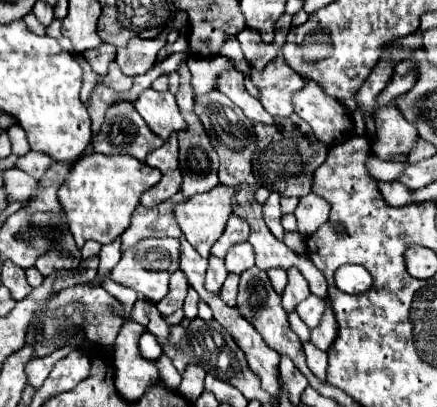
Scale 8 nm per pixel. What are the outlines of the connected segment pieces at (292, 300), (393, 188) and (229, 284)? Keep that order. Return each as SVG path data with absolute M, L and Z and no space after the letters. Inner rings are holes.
M289 267L287 275L289 275L289 283L283 291L283 307L285 307L285 311L293 311L301 299L311 295L311 291L307 287L305 277L299 273L299 269Z
M399 181L379 183L379 191L385 197L385 201L393 207L403 207L413 203L413 191L409 191L409 187L403 187Z
M229 273L223 287L221 287L221 299L227 303L227 305L237 305L237 285L239 285L239 275L233 275Z

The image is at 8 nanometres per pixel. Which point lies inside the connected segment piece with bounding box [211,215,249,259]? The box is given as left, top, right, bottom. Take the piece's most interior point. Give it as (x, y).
(237, 230)

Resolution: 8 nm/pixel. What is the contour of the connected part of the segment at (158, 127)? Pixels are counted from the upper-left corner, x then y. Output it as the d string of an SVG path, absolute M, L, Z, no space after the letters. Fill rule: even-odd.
M145 89L133 105L149 129L163 139L185 129L185 121L175 103L175 95L169 91L159 93L155 89Z

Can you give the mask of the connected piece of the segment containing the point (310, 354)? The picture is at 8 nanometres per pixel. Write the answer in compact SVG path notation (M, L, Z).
M305 343L303 349L305 349L305 355L307 355L307 365L309 365L309 369L311 369L319 379L325 379L327 353L321 351L321 349L317 349L313 343Z

